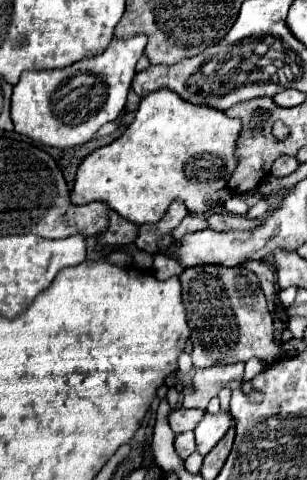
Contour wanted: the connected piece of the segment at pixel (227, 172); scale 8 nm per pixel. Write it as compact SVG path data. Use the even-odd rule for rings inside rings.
M169 89L153 91L141 99L133 123L117 141L93 151L83 159L77 171L75 187L71 191L71 201L81 205L103 201L135 225L157 223L175 199L181 199L191 215L205 215L209 209L221 205L219 191L227 189L227 181L237 167L235 149L239 135L241 121L227 117L225 111L207 105L193 105Z

